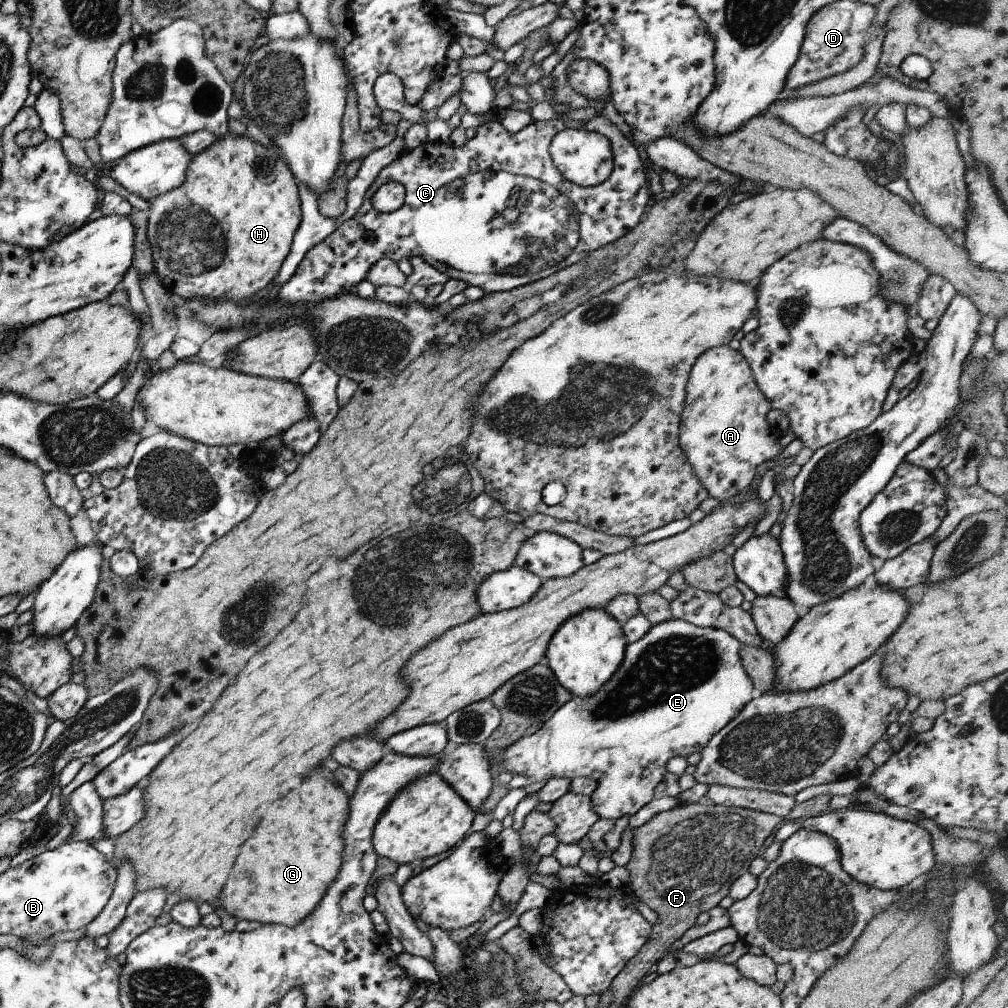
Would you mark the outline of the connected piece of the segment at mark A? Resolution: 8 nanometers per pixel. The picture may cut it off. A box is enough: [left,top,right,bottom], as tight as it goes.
[678,345,781,499]

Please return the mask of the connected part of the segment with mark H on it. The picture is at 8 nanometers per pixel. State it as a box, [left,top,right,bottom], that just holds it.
[146,132,301,302]

